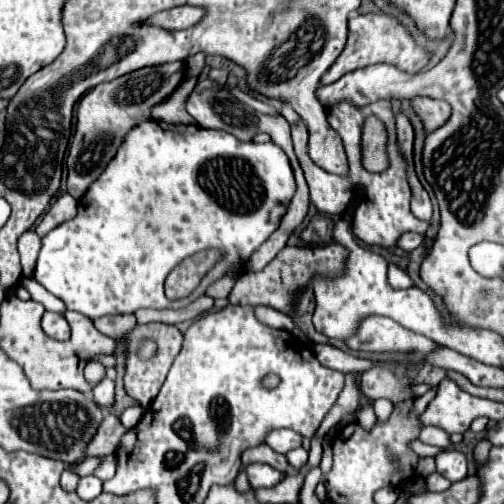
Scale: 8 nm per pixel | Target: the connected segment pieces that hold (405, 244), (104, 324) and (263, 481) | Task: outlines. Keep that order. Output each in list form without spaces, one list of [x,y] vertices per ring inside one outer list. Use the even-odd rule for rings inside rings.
[[[405,232],[399,240],[397,240],[397,246],[405,252],[411,252],[415,248],[419,248],[423,244],[423,236],[417,234],[417,232]]]
[[[103,316],[95,320],[95,328],[105,336],[111,336],[117,340],[129,332],[129,330],[123,330],[123,316]]]
[[[265,464],[243,466],[243,470],[247,472],[251,488],[273,488],[281,480],[281,473]]]

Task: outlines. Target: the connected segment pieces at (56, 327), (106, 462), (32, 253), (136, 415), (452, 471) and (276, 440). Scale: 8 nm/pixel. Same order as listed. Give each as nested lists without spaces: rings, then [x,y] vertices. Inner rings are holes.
[[[45,312],[43,320],[41,320],[41,326],[43,326],[47,336],[51,336],[55,340],[69,340],[69,324],[67,324],[63,314]]]
[[[109,454],[109,456],[103,456],[103,462],[101,462],[101,466],[95,470],[95,476],[99,478],[99,480],[109,480],[109,478],[113,478],[115,476],[115,468],[117,468],[117,460],[115,460],[115,456],[113,454]]]
[[[29,230],[19,238],[19,256],[21,256],[21,266],[23,266],[23,276],[33,274],[33,266],[37,262],[37,254],[41,250],[41,238]]]
[[[129,406],[129,408],[123,410],[123,414],[119,416],[119,420],[121,420],[121,424],[123,424],[125,428],[133,428],[133,426],[141,420],[141,416],[143,416],[141,406]]]
[[[443,450],[435,456],[437,472],[451,482],[459,482],[467,476],[467,458],[457,450]]]
[[[273,430],[269,436],[267,436],[267,444],[279,452],[279,454],[287,454],[289,450],[295,450],[301,446],[301,440],[303,436],[299,436],[297,432],[293,430]]]

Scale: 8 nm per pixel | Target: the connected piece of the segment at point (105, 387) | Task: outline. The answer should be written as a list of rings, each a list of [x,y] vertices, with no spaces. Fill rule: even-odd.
[[[109,378],[101,380],[93,388],[93,400],[97,400],[101,408],[111,408],[111,404],[115,402],[115,384],[113,384],[113,380],[109,380]]]

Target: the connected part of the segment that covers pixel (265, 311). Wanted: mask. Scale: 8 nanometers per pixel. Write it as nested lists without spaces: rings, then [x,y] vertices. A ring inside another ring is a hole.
[[[255,306],[255,314],[257,314],[257,320],[263,322],[265,326],[271,326],[271,328],[281,328],[281,330],[293,330],[293,320],[289,316],[285,316],[283,312],[275,310],[275,308],[269,308],[269,306]]]

